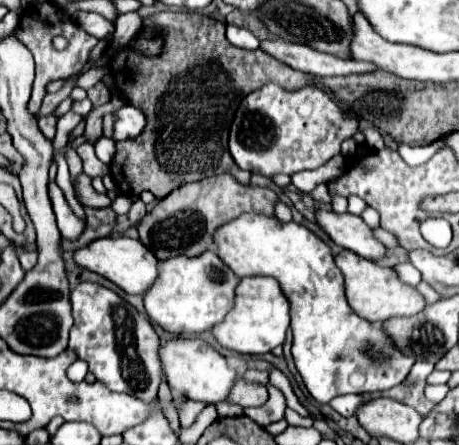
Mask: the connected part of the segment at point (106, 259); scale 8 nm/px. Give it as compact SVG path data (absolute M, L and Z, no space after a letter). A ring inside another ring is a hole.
M129 237L95 239L87 247L77 249L73 253L73 261L75 261L77 267L89 269L89 271L109 279L111 283L115 283L125 293L139 293L139 295L143 295L147 291L147 287L151 287L151 283L157 277L157 257L141 241L129 239Z

